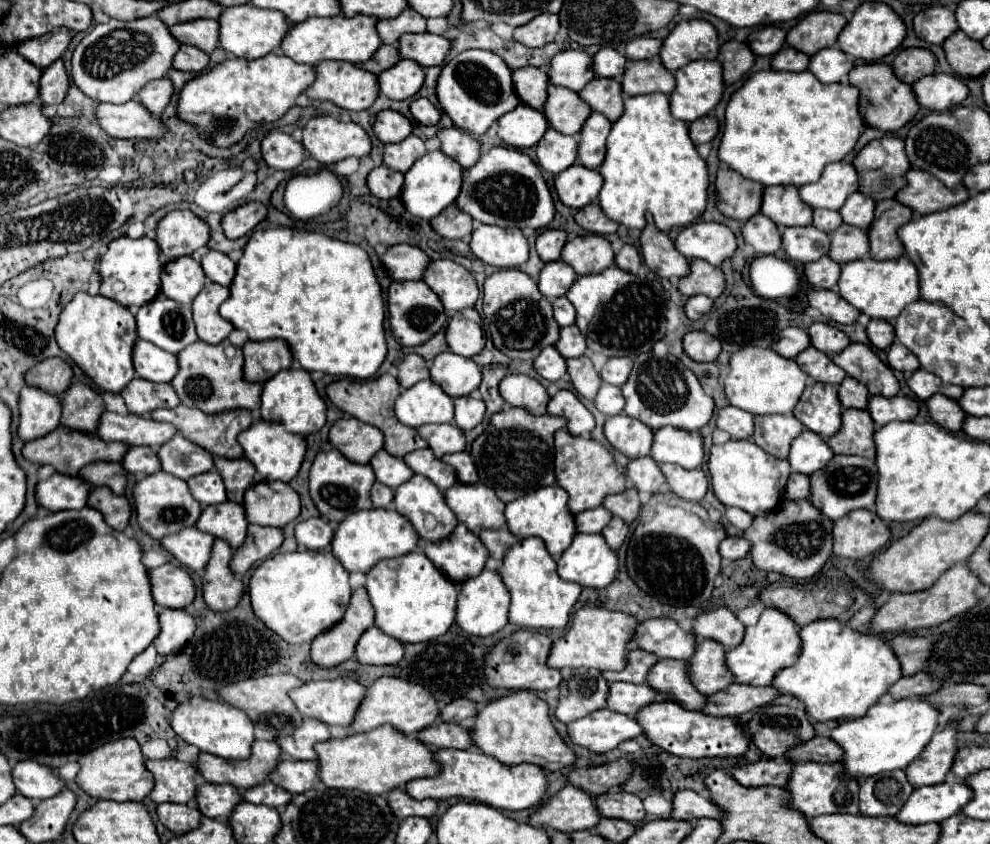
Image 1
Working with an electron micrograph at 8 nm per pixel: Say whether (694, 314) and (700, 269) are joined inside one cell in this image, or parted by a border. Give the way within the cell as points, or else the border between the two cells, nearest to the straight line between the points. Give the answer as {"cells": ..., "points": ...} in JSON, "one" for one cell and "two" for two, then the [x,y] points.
{"cells":"two","points":[[687,297],[705,295],[708,296],[710,299],[713,299],[714,301]]}

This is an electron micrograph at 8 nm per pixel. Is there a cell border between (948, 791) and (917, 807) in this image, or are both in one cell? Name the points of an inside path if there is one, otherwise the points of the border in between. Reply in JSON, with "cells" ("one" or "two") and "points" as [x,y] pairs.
{"cells":"one","points":[[938,814]]}

